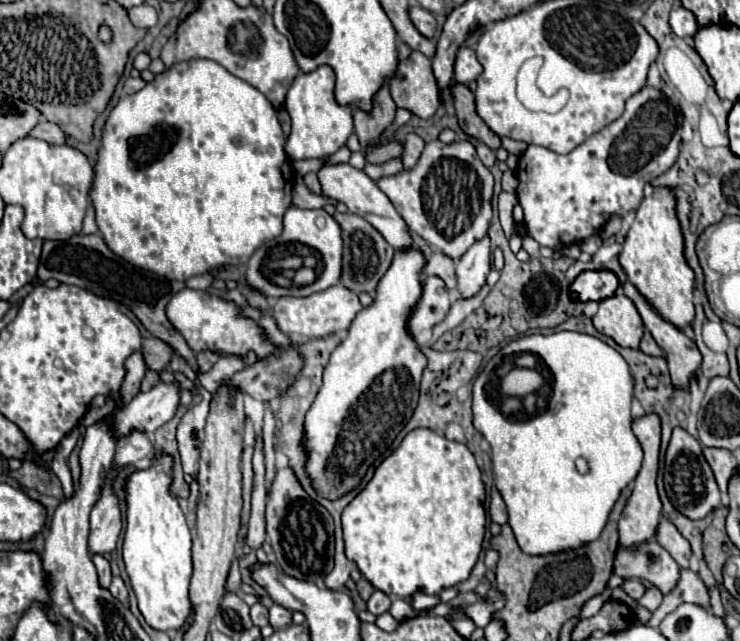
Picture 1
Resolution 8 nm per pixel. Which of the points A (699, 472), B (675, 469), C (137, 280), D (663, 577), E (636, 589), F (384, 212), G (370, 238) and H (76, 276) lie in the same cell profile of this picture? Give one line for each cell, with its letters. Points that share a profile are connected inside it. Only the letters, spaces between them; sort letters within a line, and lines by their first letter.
A B
C H
D
E
F
G

